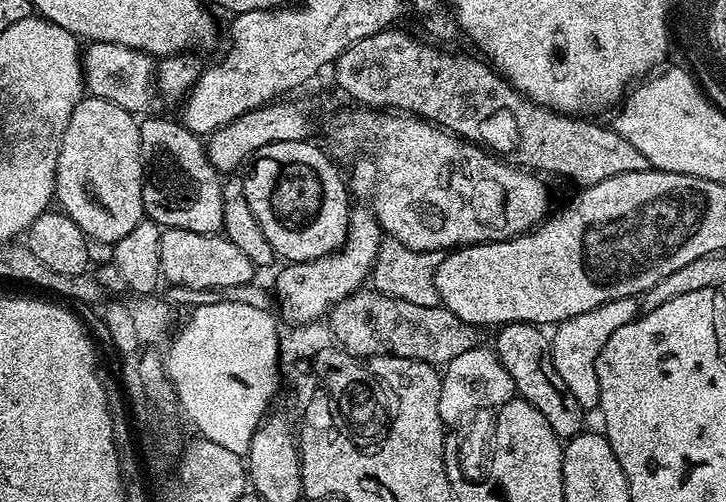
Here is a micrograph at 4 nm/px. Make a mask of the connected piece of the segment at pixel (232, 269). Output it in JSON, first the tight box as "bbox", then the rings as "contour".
{"bbox":[160,228,254,288],"contour":[[[164,228],[160,233],[162,250],[160,251],[160,275],[169,285],[186,286],[192,288],[208,288],[216,286],[242,286],[253,283],[254,266],[234,242],[230,242],[223,234],[198,234],[194,230],[181,228]]]}

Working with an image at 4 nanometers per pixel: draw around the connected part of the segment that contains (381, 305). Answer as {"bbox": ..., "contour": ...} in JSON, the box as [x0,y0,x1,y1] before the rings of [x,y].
{"bbox":[332,288,479,366],"contour":[[[363,288],[333,305],[332,332],[345,351],[354,356],[392,355],[418,358],[427,364],[446,366],[466,350],[479,347],[479,329],[462,322],[444,305],[438,307],[417,306],[412,302],[390,298],[373,288]]]}

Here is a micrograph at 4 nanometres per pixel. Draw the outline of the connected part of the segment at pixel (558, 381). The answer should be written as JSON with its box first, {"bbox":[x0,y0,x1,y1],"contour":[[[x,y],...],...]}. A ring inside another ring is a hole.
{"bbox":[494,324,586,438],"contour":[[[505,324],[499,329],[494,343],[496,357],[506,366],[510,378],[514,378],[516,396],[530,402],[546,422],[550,422],[550,430],[561,438],[577,436],[585,431],[584,416],[586,409],[578,406],[574,394],[562,382],[562,374],[554,370],[552,361],[552,345],[547,335],[543,336],[541,329],[535,324]]]}

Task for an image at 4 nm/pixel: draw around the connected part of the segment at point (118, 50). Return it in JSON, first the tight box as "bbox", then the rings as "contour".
{"bbox":[82,42,156,114],"contour":[[[92,42],[83,49],[82,71],[84,87],[91,95],[114,102],[126,111],[140,114],[154,96],[156,83],[156,64],[148,53],[131,48],[118,46],[114,42]]]}

